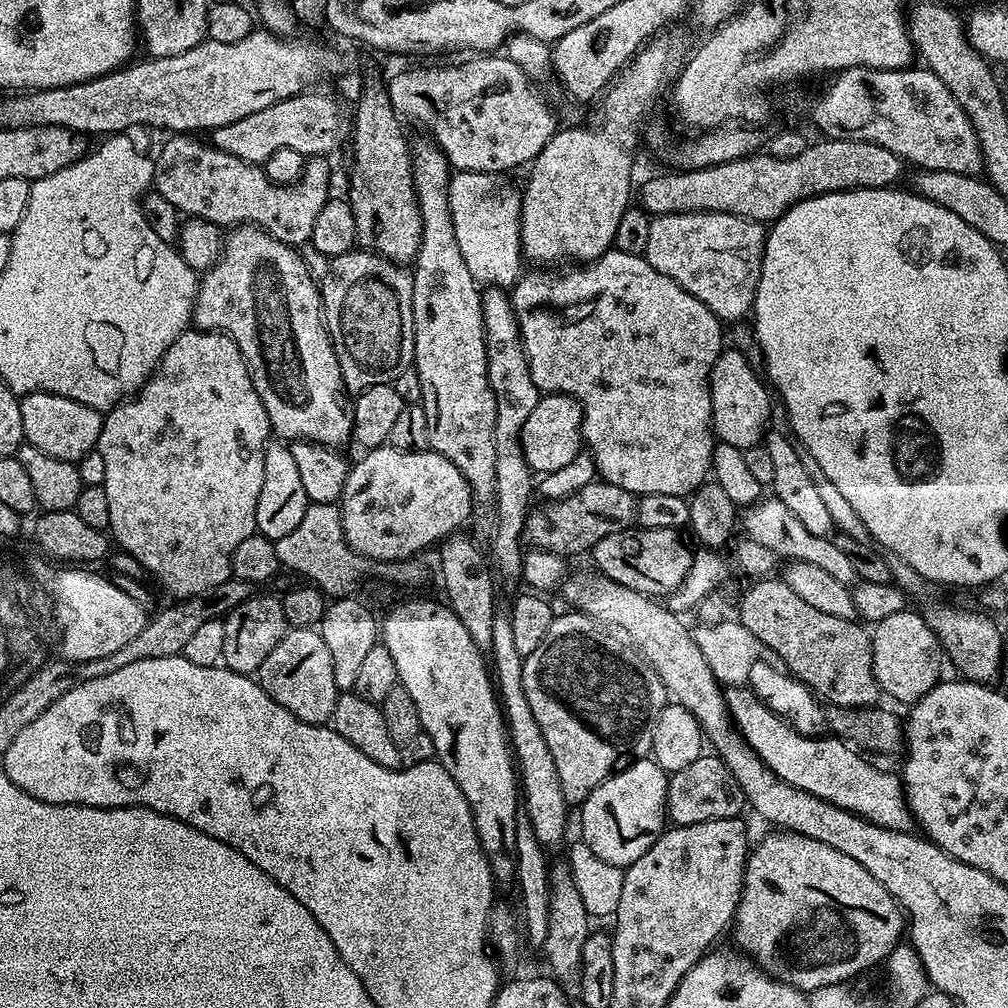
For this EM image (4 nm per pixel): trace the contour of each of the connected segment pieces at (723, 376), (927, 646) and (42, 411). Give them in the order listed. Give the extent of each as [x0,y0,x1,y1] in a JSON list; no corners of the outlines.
[[708,350,774,450],[870,610,946,706],[19,392,104,464]]

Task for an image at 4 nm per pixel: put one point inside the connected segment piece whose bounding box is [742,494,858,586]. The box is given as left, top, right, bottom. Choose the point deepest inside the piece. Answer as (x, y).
(768, 521)

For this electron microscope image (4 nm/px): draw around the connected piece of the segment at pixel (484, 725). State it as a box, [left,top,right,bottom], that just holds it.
[382,600,518,858]

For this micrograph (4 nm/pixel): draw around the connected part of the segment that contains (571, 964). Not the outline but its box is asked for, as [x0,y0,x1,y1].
[542,863,590,998]

